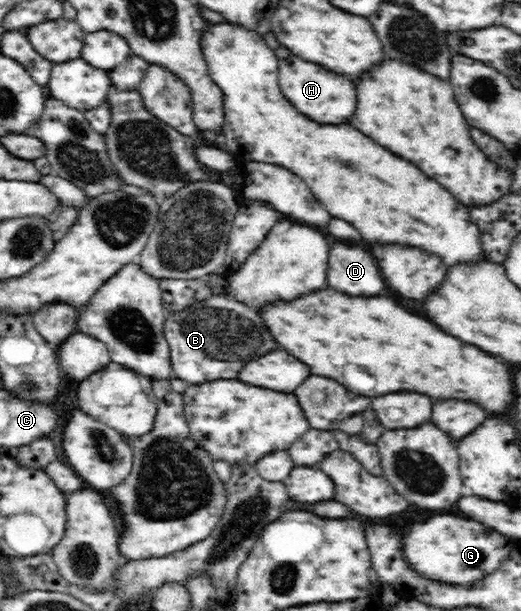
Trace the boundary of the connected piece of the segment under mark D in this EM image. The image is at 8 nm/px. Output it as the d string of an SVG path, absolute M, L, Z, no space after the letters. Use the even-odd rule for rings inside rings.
M334 245L328 285L344 293L364 297L380 295L386 291L386 281L372 253L346 245Z

